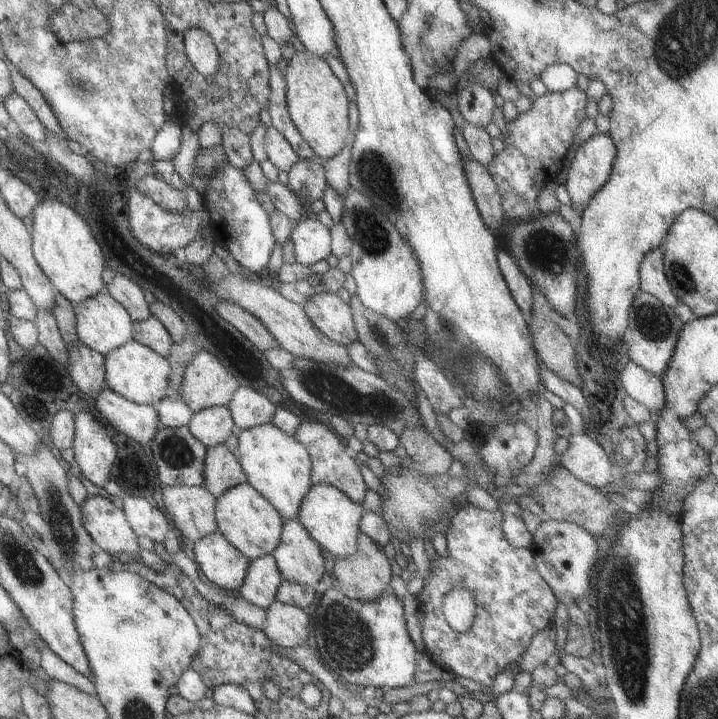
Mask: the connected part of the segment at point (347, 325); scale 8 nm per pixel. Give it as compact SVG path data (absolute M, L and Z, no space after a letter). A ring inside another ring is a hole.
M318 293L301 304L310 322L332 342L351 348L357 340L351 306L338 293Z

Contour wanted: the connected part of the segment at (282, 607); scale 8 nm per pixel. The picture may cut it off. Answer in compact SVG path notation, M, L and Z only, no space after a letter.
M274 601L265 610L263 633L281 647L300 647L306 644L310 618L303 608Z

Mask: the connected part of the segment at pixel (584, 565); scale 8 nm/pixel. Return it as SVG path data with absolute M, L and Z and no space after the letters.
M556 519L543 521L533 534L530 549L535 560L537 571L552 589L557 601L564 603L567 608L576 605L579 598L586 597L585 594L590 588L592 566L601 558L596 540L597 537L591 532L588 532L585 528L578 526L578 524L570 521L557 521Z

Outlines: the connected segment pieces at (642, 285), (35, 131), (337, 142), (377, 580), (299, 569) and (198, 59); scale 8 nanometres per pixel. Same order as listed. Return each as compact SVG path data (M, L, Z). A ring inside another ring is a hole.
M663 247L650 249L639 264L639 289L655 296L664 306L680 304L665 275Z
M12 91L3 103L13 123L17 124L30 140L44 140L46 130L32 107L18 93Z
M306 50L296 51L289 59L284 76L287 109L296 130L319 160L339 153L352 140L352 132L348 129L350 101L342 82L323 57Z
M364 533L359 534L356 552L351 557L335 559L333 570L339 590L348 598L364 602L376 600L382 593L386 593L393 576L383 547L379 547Z
M297 518L285 521L280 542L271 553L283 580L316 586L324 574L322 550Z
M188 27L182 35L181 48L194 68L204 77L216 73L220 59L215 57L211 34L203 28Z

